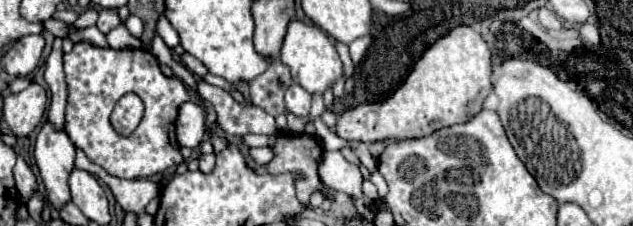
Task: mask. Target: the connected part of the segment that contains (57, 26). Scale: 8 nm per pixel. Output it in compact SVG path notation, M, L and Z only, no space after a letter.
M47 20L43 24L45 24L45 30L49 30L53 36L59 36L59 38L65 38L67 32L69 32L69 28L71 28L69 24L65 24L61 20Z

